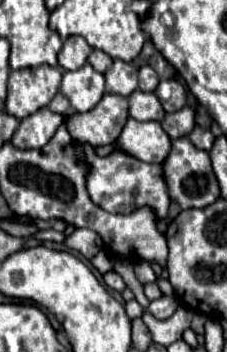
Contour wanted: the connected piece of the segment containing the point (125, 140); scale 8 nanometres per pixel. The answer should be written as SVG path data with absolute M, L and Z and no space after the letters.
M128 118L120 138L110 146L98 146L98 154L106 156L112 150L122 150L142 162L162 164L170 154L170 138L162 130L160 122L138 122Z

